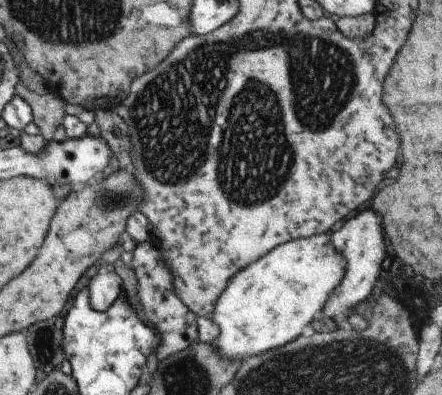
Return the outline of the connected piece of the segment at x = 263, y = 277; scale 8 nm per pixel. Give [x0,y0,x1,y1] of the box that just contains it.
[210,232,346,362]

